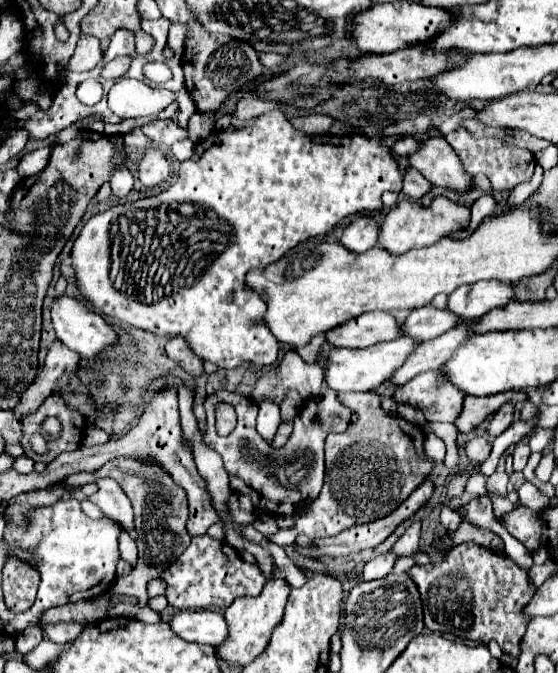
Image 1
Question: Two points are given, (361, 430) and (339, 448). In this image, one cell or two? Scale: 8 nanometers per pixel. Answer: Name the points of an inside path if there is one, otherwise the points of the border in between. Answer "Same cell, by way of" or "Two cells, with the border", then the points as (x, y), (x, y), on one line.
Same cell, by way of (350, 440)

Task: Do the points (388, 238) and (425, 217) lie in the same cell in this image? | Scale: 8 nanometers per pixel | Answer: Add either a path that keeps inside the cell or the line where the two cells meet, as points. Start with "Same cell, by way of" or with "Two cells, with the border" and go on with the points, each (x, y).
Same cell, by way of (417, 219)

